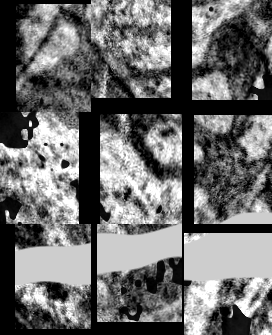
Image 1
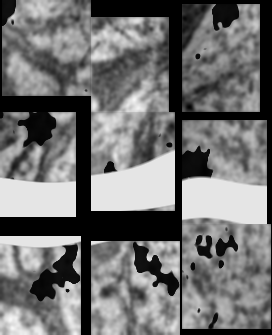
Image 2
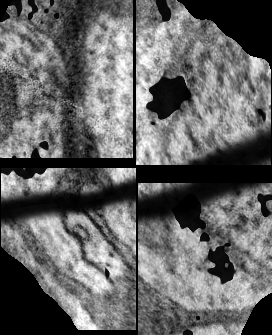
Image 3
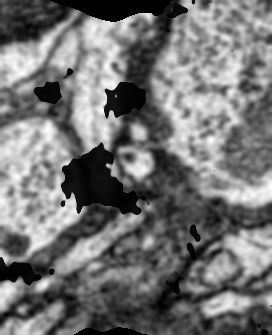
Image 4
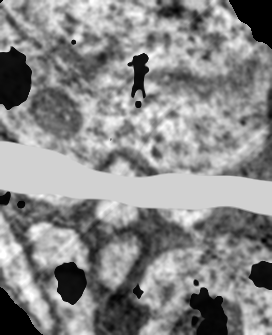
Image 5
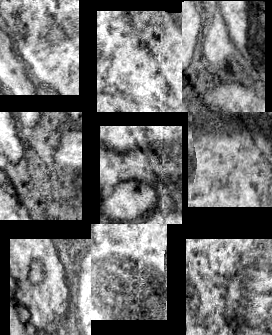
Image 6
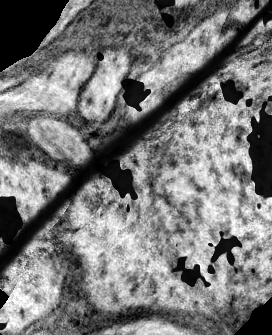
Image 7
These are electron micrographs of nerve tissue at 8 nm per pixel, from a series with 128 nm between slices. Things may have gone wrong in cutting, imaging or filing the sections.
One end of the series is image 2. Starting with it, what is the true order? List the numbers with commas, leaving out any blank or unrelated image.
2, 3, 7, 5, 1, 6, 4

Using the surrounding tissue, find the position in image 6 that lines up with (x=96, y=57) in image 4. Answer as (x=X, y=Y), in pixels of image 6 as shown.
(x=242, y=109)

